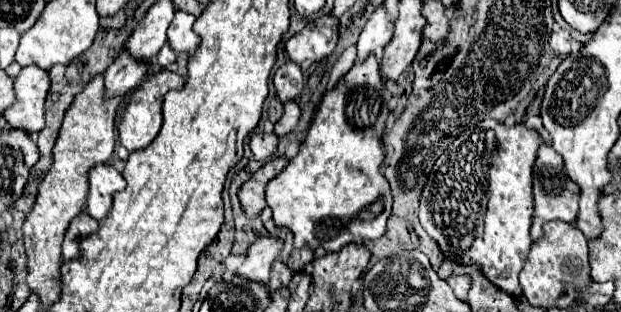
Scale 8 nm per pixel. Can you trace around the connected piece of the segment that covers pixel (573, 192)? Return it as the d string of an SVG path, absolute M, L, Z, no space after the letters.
M541 145L535 167L533 167L533 197L535 197L535 213L533 213L533 225L531 225L531 239L533 241L539 241L543 237L543 223L545 221L561 219L561 221L573 223L579 215L581 189L565 173L561 155L557 151L553 151L549 145Z

